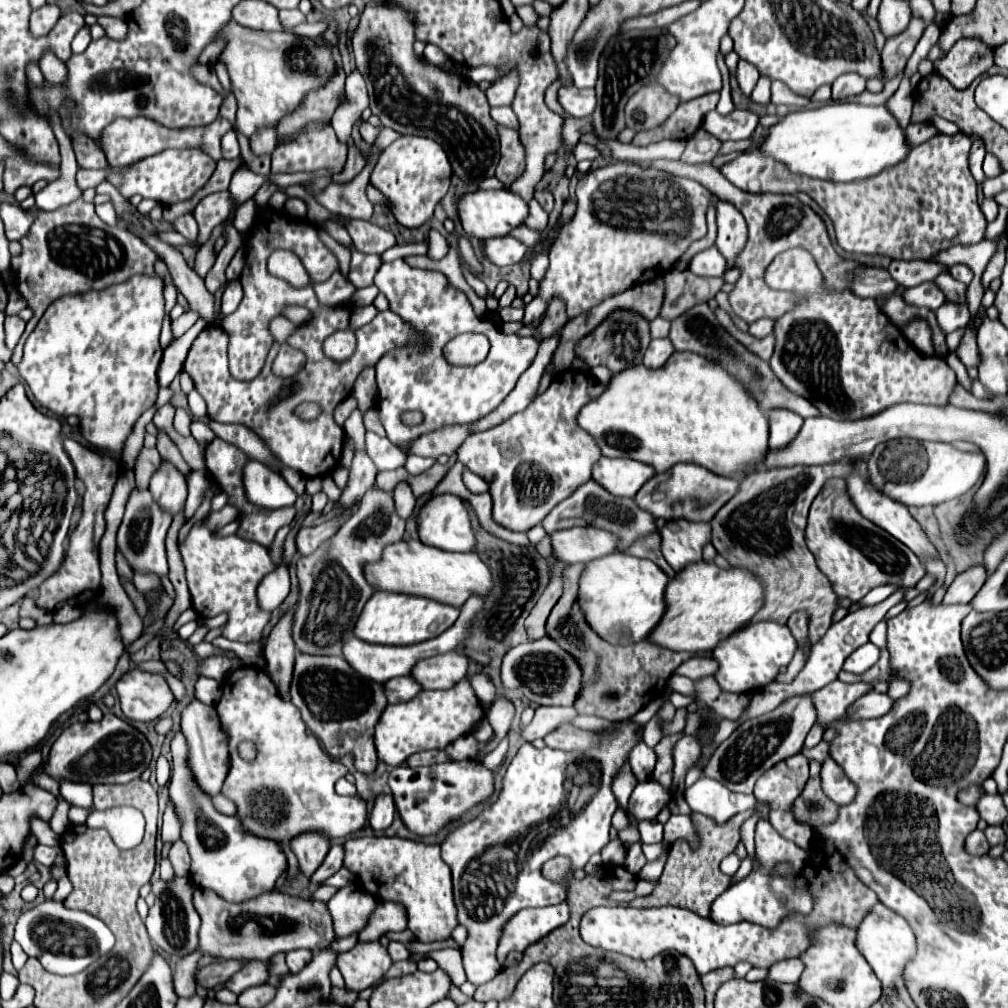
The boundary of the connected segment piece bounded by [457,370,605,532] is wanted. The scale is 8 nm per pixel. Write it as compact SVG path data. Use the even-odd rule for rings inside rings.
M565 370L523 412L485 432L465 438L457 460L489 482L493 520L509 530L527 532L581 484L591 480L591 470L601 460L601 448L577 424L581 408L605 392L605 386L585 370Z

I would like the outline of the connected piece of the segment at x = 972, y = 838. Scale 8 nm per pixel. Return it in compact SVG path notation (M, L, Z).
M973 830L967 838L965 838L965 850L971 856L983 856L989 852L989 844L985 840L985 834L981 830Z

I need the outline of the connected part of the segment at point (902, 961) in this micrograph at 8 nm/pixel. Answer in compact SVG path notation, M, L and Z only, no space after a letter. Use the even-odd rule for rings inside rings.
M875 904L857 928L857 948L873 968L875 976L881 980L883 990L895 988L895 982L903 978L905 964L909 964L909 960L915 956L915 944L917 940L909 928L909 922L905 922L903 916L897 916L883 904Z

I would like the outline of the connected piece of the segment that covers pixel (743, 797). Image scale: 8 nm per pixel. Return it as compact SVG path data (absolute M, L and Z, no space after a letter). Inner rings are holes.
M701 776L691 788L685 790L685 802L691 812L705 814L717 822L729 820L733 814L753 810L759 816L757 800L753 794L739 794L725 788L721 782Z

